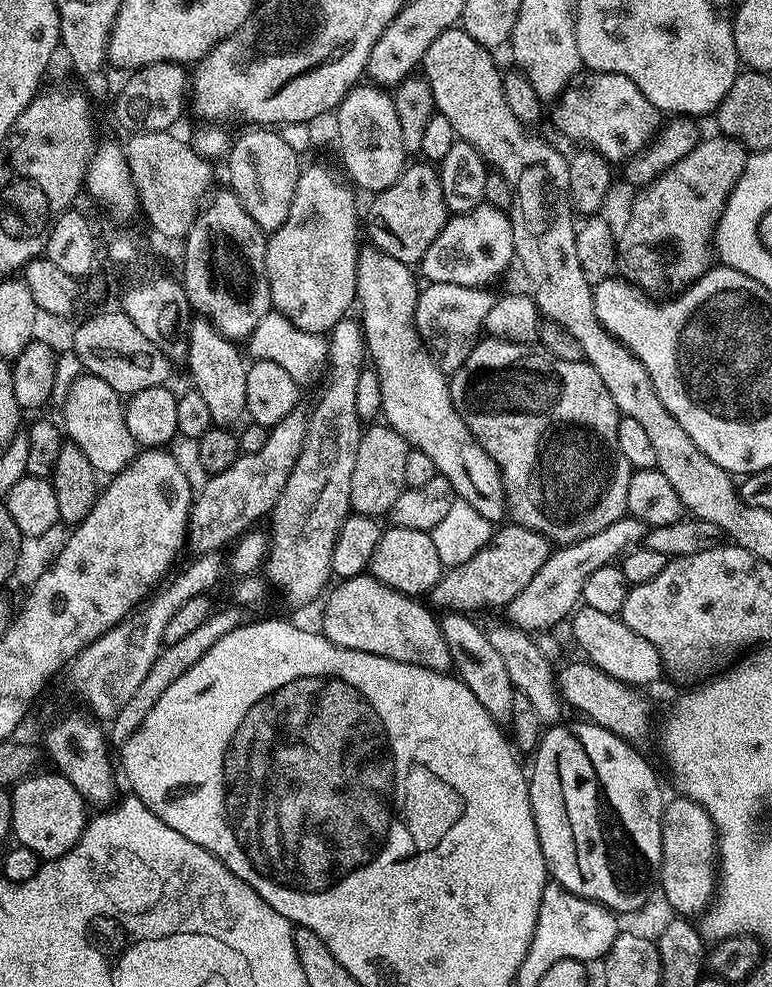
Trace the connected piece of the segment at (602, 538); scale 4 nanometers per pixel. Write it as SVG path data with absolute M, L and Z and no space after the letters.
M626 514L618 518L618 522L610 522L606 530L590 534L590 538L582 538L573 544L557 547L549 555L542 570L538 570L530 586L526 586L526 590L522 590L518 598L506 605L507 619L529 634L551 630L556 623L569 619L581 603L586 578L590 578L594 570L602 570L602 566L619 561L633 548L643 545L648 530L647 524Z

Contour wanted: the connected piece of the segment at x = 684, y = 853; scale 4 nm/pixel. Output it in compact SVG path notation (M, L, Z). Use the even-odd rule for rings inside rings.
M677 795L677 800L669 799L662 814L662 866L660 867L659 891L664 892L668 904L680 918L696 918L708 912L718 888L718 833L710 814L698 802L687 796Z

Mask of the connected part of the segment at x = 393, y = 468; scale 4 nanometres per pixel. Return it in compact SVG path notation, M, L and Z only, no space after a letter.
M376 422L361 431L358 458L354 458L354 475L350 477L351 511L355 515L384 518L391 513L394 502L398 502L398 494L405 489L409 447L406 438L389 428L387 423Z

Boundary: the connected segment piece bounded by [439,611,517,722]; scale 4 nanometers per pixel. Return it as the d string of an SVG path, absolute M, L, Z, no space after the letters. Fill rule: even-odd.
M445 611L439 617L442 638L446 638L446 646L450 646L450 658L455 675L486 706L486 710L498 722L504 722L511 717L514 706L516 687L510 682L510 673L502 662L494 646L490 646L490 638L483 627L475 624L471 615L463 612Z

